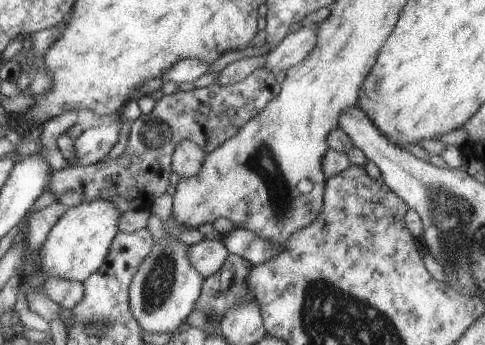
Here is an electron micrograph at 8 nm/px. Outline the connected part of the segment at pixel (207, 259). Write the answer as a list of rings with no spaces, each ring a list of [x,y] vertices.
[[[202,239],[186,248],[188,261],[203,278],[217,272],[228,253],[221,240]]]

